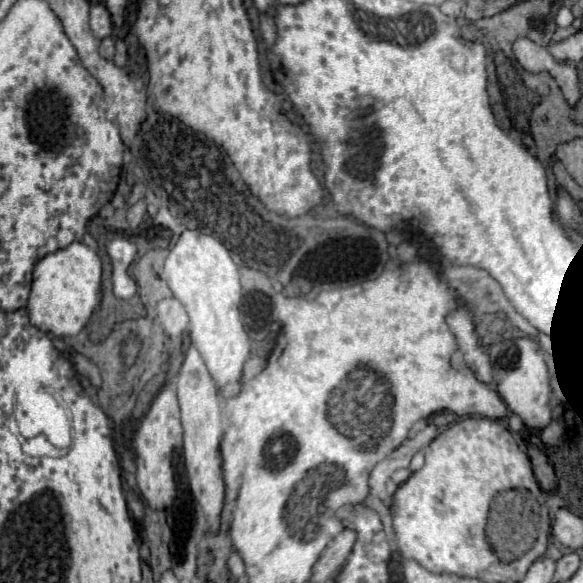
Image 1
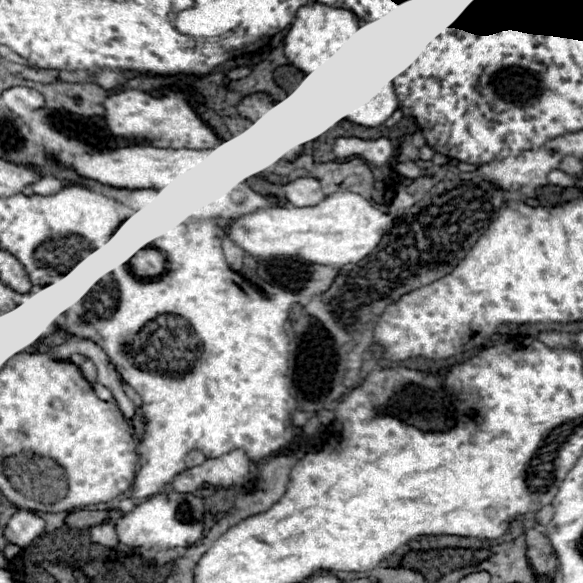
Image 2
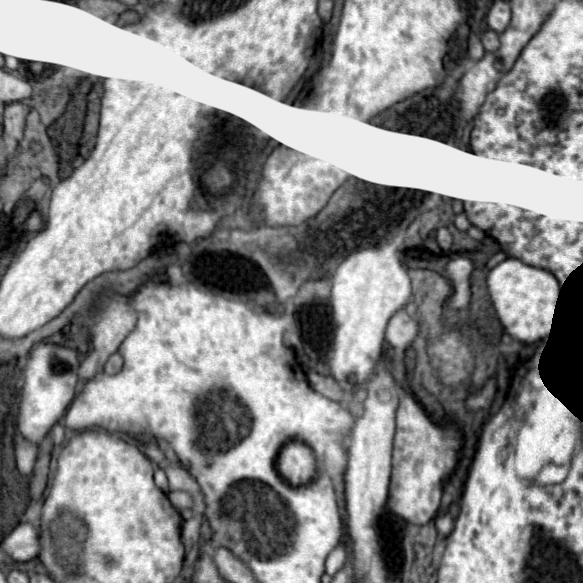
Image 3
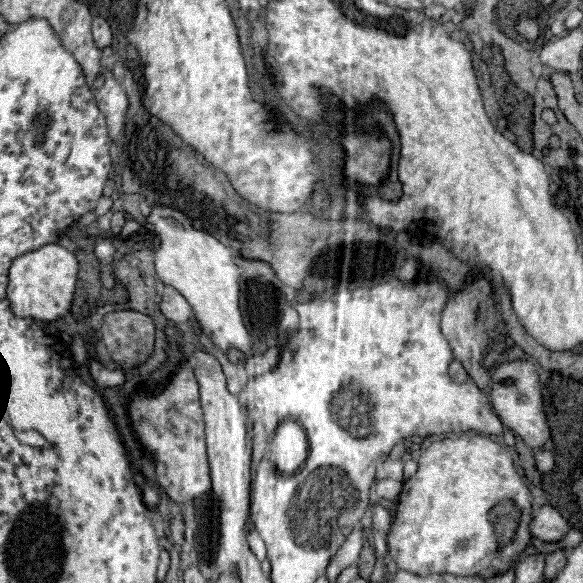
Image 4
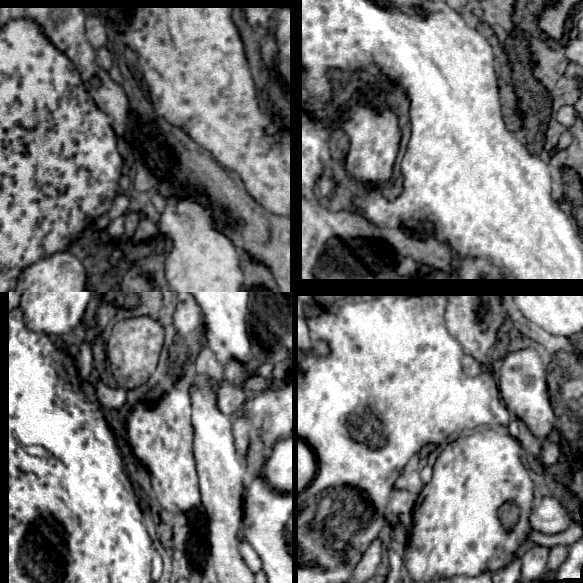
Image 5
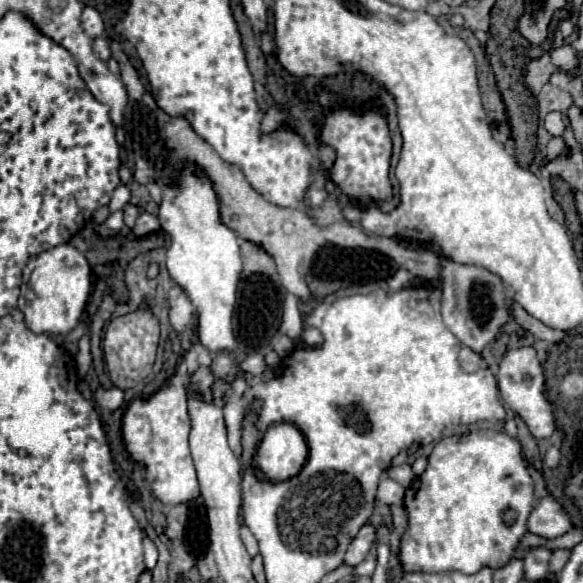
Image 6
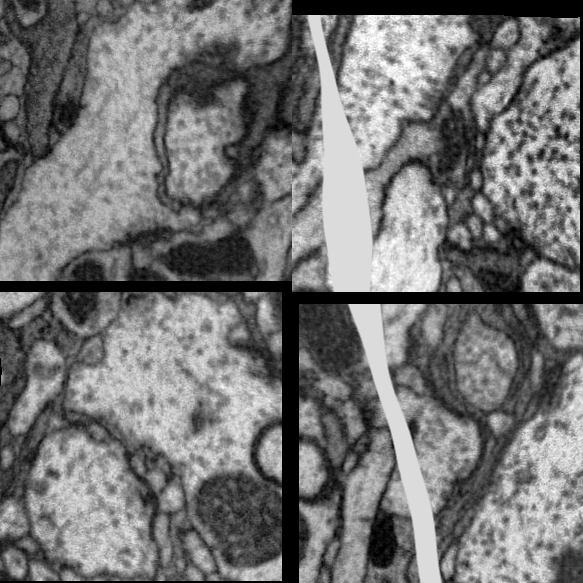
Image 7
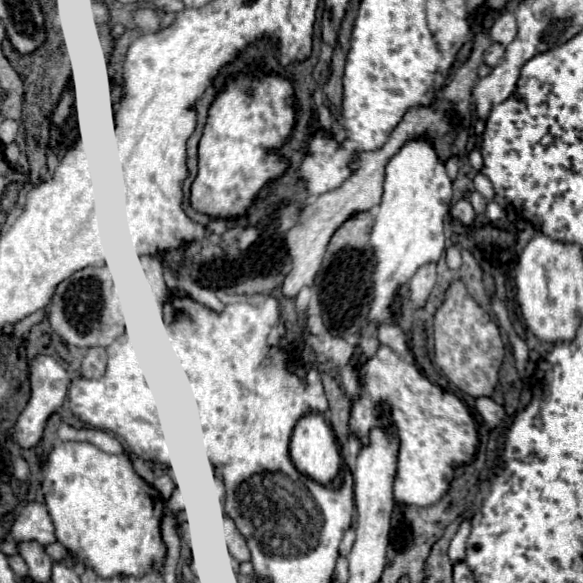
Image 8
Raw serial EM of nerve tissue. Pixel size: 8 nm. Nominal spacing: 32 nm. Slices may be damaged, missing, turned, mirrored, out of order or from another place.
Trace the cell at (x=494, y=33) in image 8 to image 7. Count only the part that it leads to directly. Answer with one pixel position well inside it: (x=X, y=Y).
(x=504, y=36)

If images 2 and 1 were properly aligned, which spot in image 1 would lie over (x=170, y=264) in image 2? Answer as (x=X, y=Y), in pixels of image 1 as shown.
(x=274, y=429)

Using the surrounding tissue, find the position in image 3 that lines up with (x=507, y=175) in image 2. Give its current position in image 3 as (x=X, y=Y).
(x=466, y=96)

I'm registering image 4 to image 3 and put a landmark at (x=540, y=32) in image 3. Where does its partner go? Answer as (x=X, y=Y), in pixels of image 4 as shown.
(x=65, y=47)

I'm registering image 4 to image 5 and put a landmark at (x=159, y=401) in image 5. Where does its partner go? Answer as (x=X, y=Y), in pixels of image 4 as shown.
(x=164, y=382)

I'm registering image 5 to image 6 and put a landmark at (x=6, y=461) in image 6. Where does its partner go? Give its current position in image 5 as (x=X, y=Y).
(x=18, y=459)

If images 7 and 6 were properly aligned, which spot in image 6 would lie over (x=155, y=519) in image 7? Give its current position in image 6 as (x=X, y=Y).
(x=405, y=511)

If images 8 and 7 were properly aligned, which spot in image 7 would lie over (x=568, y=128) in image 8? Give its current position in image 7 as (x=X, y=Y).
(x=568, y=140)

